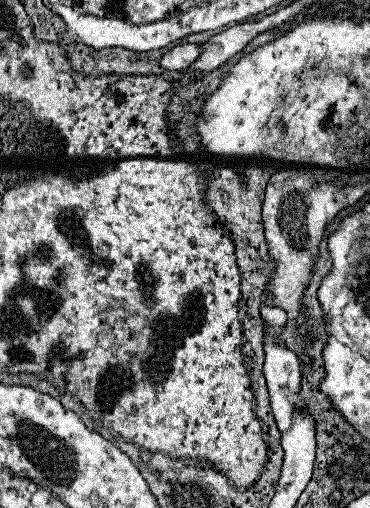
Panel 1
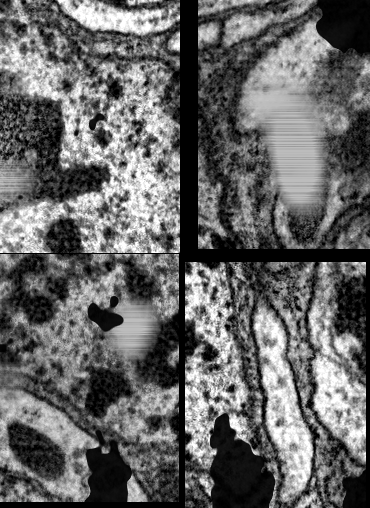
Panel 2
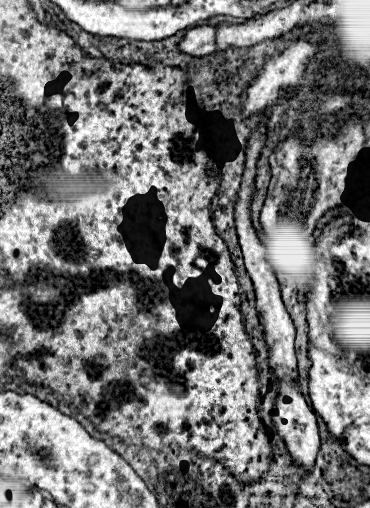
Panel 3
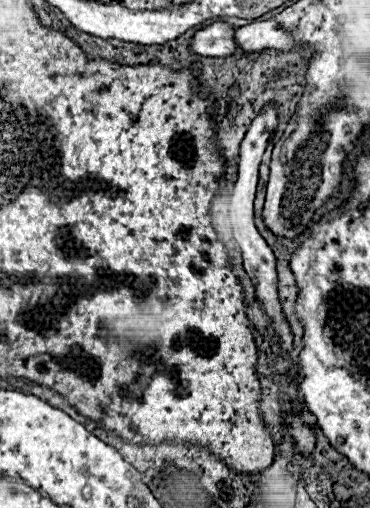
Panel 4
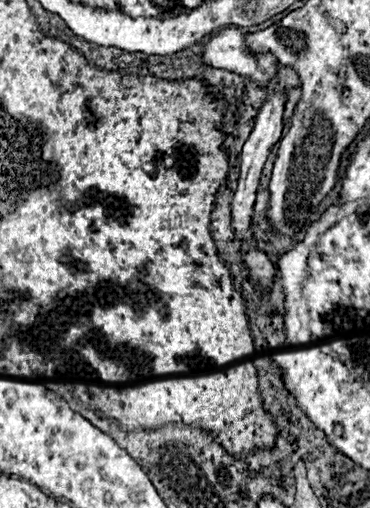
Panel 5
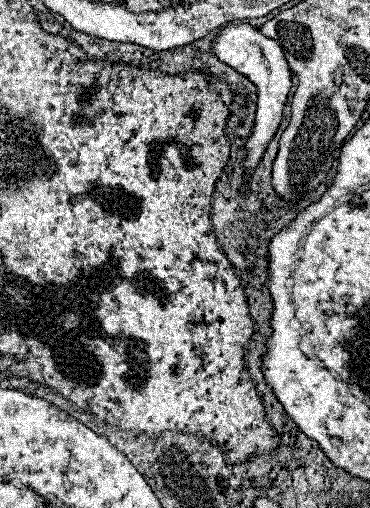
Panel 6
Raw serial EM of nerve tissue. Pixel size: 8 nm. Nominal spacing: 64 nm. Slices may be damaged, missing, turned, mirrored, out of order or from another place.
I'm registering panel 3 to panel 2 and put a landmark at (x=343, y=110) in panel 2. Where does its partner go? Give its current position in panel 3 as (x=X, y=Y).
(x=331, y=116)

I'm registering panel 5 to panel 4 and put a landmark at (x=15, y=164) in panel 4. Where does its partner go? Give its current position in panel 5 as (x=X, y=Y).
(x=16, y=174)

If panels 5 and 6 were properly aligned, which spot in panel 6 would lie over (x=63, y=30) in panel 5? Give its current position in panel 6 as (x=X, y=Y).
(x=63, y=24)

